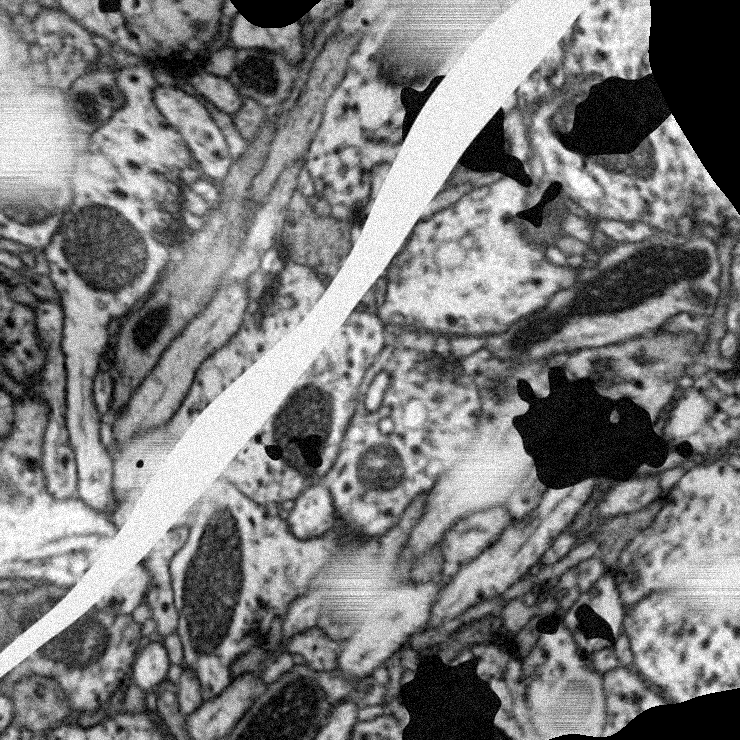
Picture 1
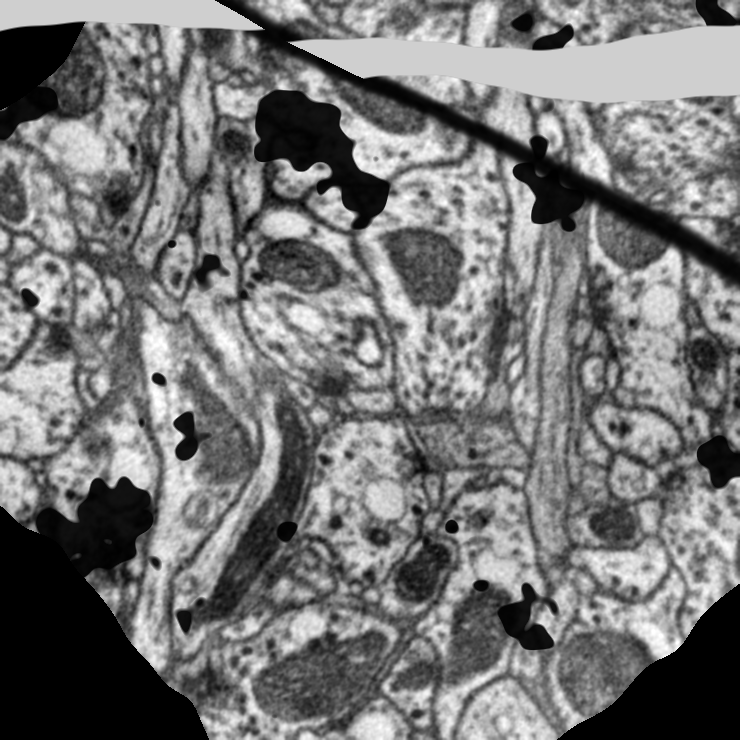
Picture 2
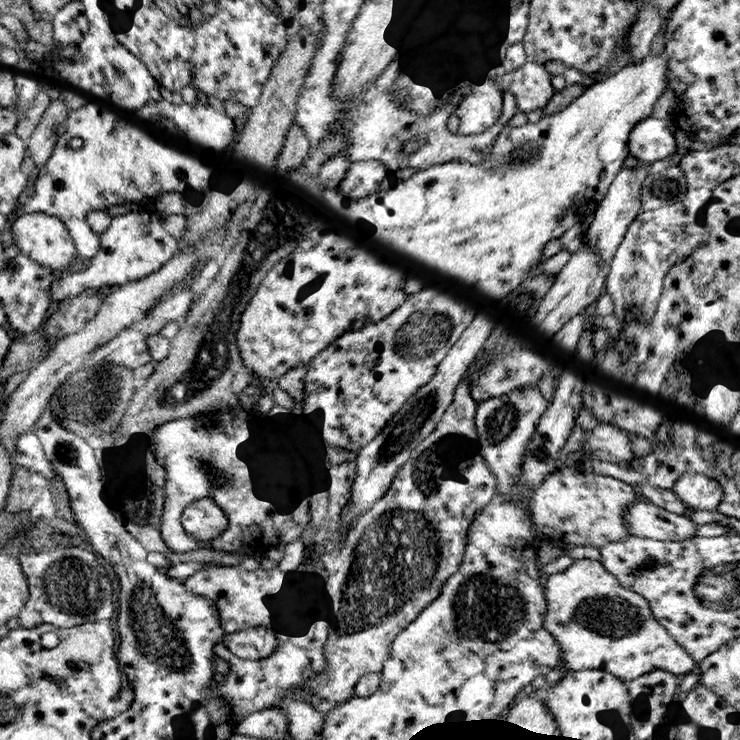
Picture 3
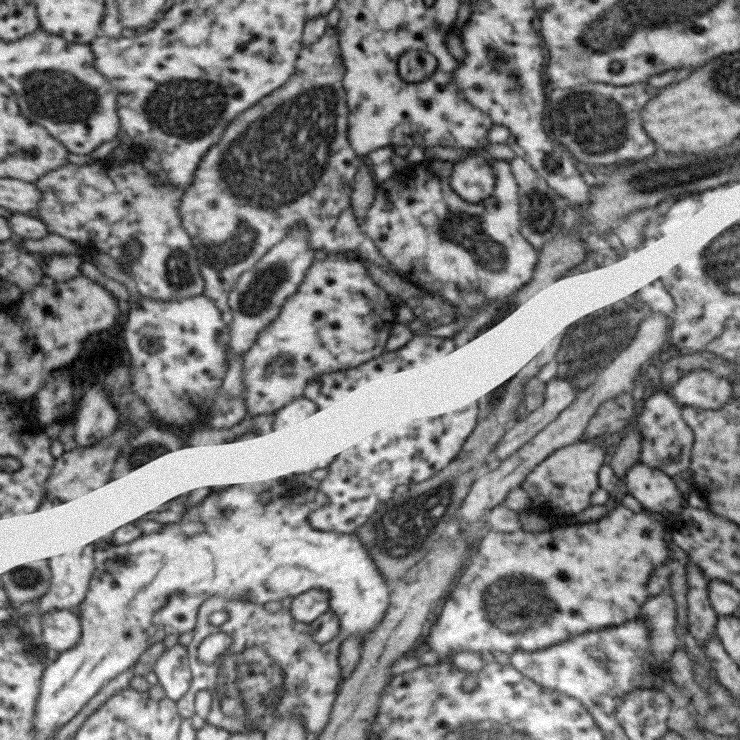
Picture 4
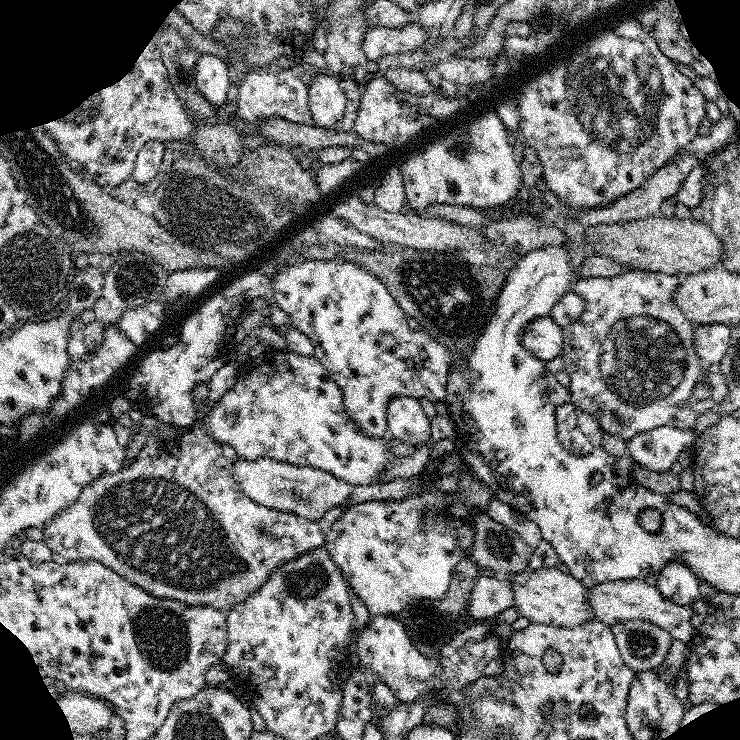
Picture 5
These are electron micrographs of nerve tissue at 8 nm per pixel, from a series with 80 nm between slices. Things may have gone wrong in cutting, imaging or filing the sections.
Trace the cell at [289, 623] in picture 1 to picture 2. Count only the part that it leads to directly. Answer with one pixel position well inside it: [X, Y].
[248, 187]

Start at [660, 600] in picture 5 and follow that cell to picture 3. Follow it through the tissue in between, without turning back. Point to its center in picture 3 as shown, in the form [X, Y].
[621, 206]

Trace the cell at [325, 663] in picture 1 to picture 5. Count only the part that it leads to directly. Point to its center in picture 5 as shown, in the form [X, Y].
[506, 399]

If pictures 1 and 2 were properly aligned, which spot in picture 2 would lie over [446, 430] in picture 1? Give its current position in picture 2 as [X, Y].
[267, 316]

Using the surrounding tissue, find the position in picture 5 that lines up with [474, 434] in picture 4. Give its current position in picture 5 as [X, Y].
[325, 263]

